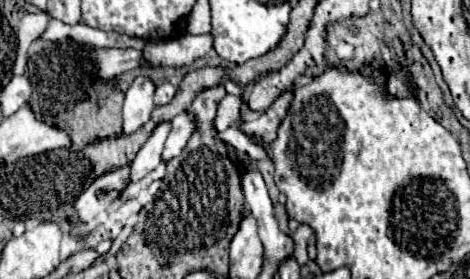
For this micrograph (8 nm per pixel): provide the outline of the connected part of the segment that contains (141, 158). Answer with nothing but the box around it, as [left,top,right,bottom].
[130,121,170,181]

